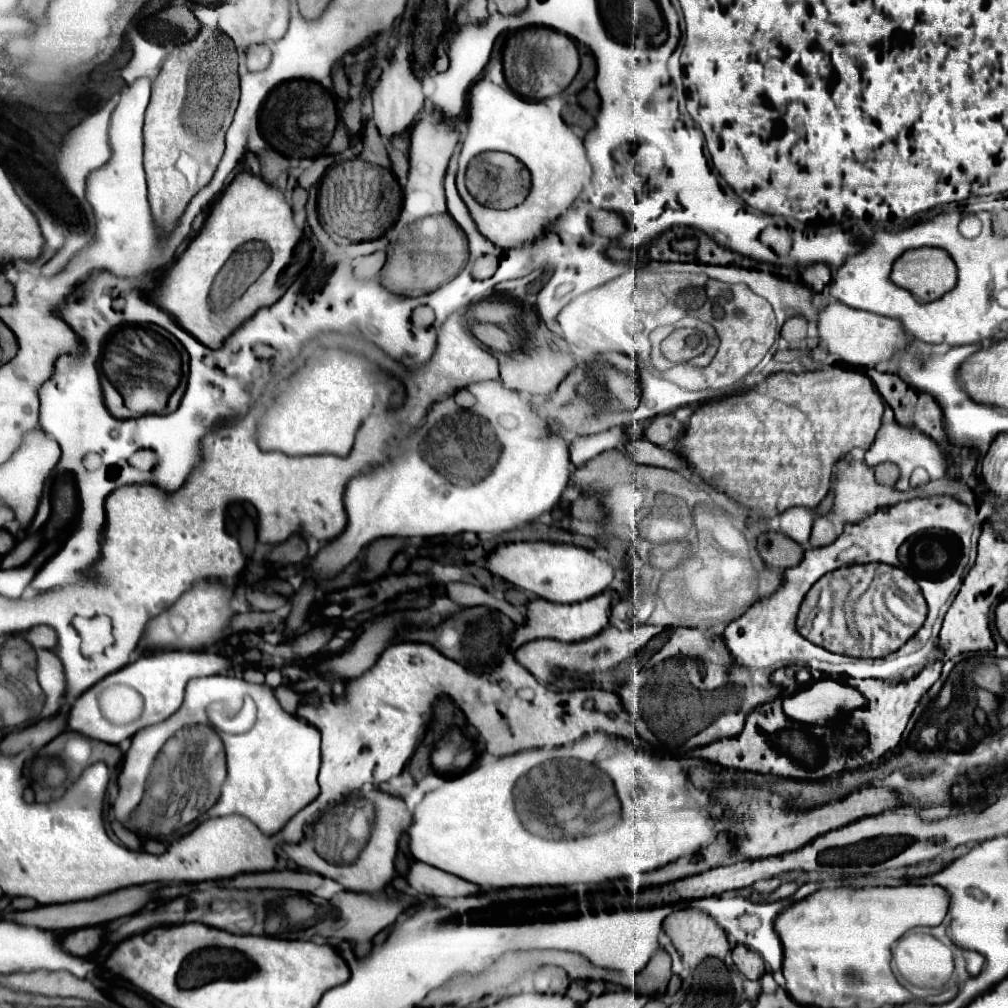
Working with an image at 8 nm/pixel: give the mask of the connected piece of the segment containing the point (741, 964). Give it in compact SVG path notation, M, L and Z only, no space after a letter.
M737 945L737 947L731 951L731 955L733 955L733 963L737 965L737 969L739 969L747 979L761 979L761 975L765 973L765 969L763 969L763 959L761 959L755 951L747 949L745 945Z

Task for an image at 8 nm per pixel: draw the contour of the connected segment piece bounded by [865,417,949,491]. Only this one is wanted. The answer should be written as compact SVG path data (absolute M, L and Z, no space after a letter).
M885 417L883 425L881 425L881 429L879 429L879 433L877 433L875 443L873 443L873 445L867 449L867 453L865 453L865 463L871 465L871 467L875 467L875 465L879 465L879 463L885 463L885 461L895 463L895 465L899 467L899 471L901 471L901 477L899 477L899 481L897 481L897 485L895 485L899 491L911 489L911 475L913 475L913 471L917 471L917 469L925 469L929 481L931 481L931 479L941 479L941 477L945 477L947 471L949 471L947 455L939 449L939 445L937 445L931 437L923 435L923 433L917 431L917 429L901 427L901 425L897 425L897 421L893 421L891 417Z

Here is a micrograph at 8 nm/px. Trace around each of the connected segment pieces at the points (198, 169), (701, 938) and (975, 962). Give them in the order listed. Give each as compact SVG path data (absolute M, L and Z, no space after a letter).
M203 27L191 41L175 47L165 57L159 75L153 79L151 101L145 113L145 173L153 217L165 231L177 223L191 197L211 181L223 157L225 131L233 121L239 101L237 63L239 53L231 39L219 31L209 31Z
M681 909L663 921L663 931L669 935L673 947L679 951L685 965L695 969L705 957L719 957L729 953L725 931L717 921L701 909Z
M963 951L963 959L965 959L965 965L967 965L967 973L969 975L979 975L985 959L983 955L975 953L975 951Z

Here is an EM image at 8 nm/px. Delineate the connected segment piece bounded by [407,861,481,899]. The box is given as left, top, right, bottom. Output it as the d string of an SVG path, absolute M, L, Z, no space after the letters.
M415 861L409 869L409 889L417 895L429 895L429 897L471 897L479 895L479 887L473 883L467 883L465 879L459 879L457 875L447 875L447 871L439 871L437 867L429 867L427 863Z

